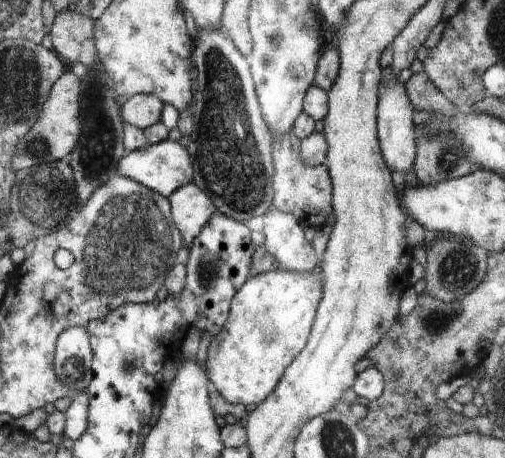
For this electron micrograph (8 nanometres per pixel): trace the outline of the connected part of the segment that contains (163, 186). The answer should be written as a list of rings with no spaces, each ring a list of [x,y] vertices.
[[[167,139],[163,142],[147,145],[141,150],[126,152],[116,163],[116,174],[132,178],[151,190],[169,198],[178,188],[190,183],[193,178],[192,162],[187,147],[179,141]]]

